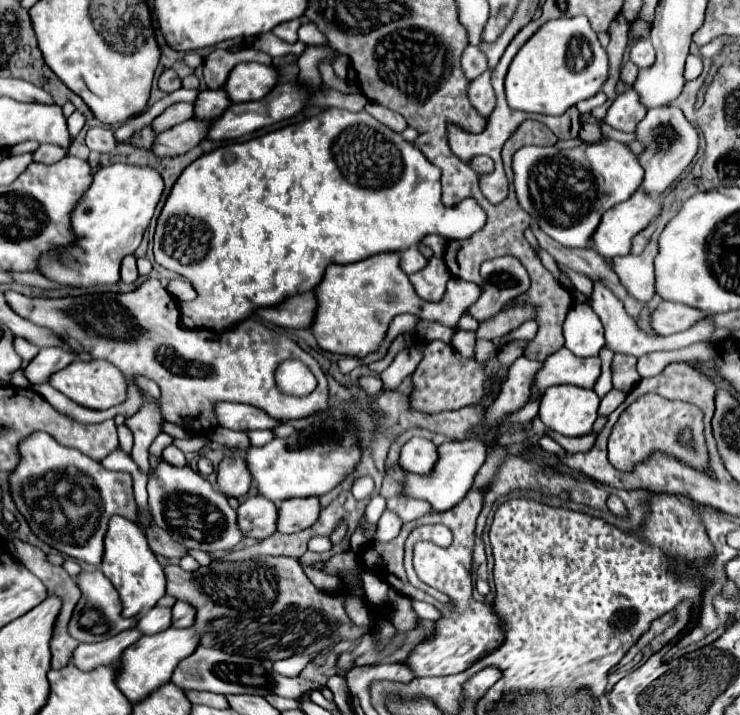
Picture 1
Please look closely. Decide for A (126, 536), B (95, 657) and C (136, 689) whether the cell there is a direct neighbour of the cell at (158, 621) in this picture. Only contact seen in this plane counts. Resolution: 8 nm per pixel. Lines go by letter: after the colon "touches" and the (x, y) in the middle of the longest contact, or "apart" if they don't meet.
A: touches (147, 609)
B: touches (139, 630)
C: touches (158, 632)

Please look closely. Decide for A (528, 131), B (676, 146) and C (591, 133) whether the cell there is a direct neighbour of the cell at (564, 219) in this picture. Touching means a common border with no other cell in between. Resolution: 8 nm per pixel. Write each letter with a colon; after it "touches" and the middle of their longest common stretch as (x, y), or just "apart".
A: touches (521, 148)
B: touches (642, 168)
C: touches (592, 142)

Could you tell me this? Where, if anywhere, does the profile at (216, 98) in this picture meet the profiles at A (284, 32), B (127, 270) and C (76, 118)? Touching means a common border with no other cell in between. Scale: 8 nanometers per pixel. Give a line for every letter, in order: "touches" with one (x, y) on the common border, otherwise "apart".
A: apart
B: apart
C: apart

